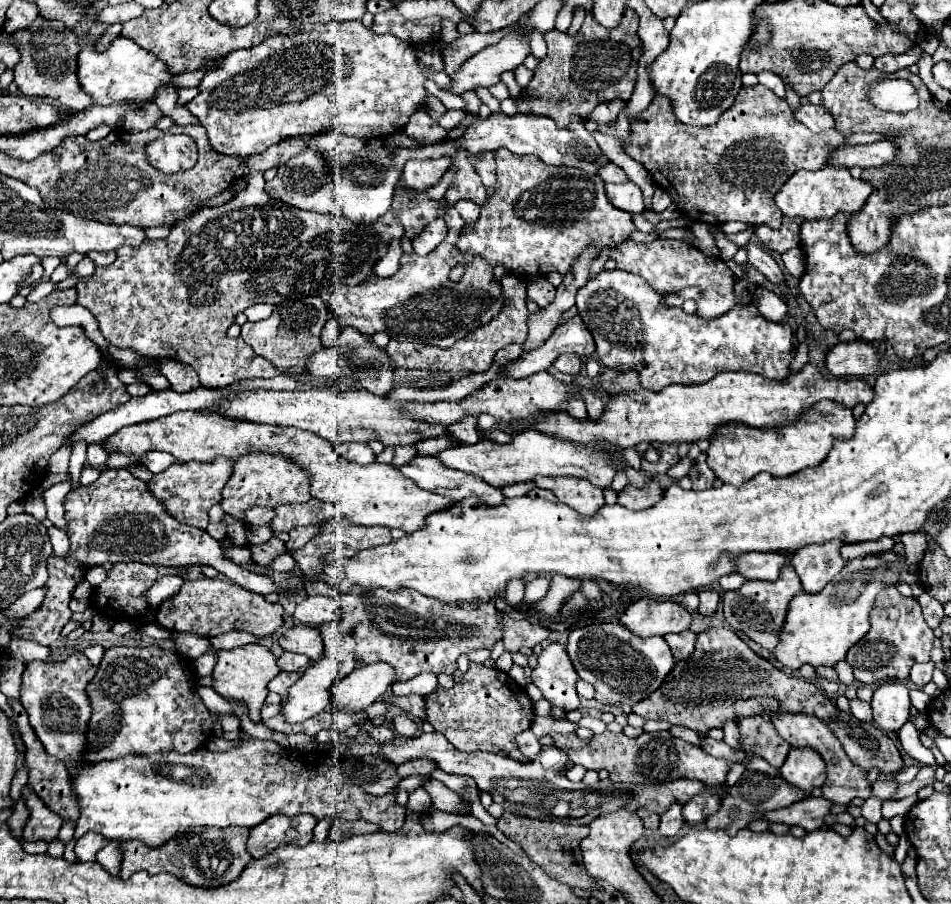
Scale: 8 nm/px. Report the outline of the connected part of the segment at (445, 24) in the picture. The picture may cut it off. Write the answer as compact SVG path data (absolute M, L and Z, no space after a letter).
M443 19L442 21L442 42L446 45L442 45L440 50L442 51L447 45L452 43L455 39L457 39L460 34L456 29L456 25L450 21L449 19Z

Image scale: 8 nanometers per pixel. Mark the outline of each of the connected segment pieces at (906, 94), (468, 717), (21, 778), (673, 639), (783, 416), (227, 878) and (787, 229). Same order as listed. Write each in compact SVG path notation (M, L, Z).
M884 80L870 88L868 100L880 110L896 114L918 108L918 94L908 80Z
M470 664L464 680L454 688L436 688L426 700L428 722L436 732L448 734L448 742L456 750L486 750L498 754L500 750L508 752L516 760L526 760L516 748L512 738L528 730L534 718L532 700L526 696L524 688L518 684L508 686L508 676L496 668L486 668L484 664Z
M22 766L22 768L16 772L14 780L12 780L12 796L14 796L14 802L20 798L22 788L24 788L26 784L28 784L28 770Z
M684 630L680 634L670 634L664 638L666 638L668 646L672 648L672 654L676 660L686 660L692 656L694 642L696 642L696 634L692 630Z
M808 364L800 374L790 380L770 382L762 376L750 376L748 372L720 372L706 384L682 386L670 384L662 390L634 390L620 392L604 406L602 416L594 420L576 420L568 412L558 410L536 422L536 430L560 440L572 440L580 444L606 440L618 448L630 448L640 442L698 442L710 438L714 430L726 422L738 420L754 428L772 428L786 420L796 420L804 410L820 400L834 400L848 408L856 404L870 404L874 398L872 388L858 378L824 378L816 366Z
M192 828L188 836L178 836L178 840L170 840L170 844L162 848L146 848L146 844L138 840L124 842L124 860L120 878L126 880L132 872L146 870L150 874L168 872L190 886L200 888L218 888L226 886L242 874L242 870L250 864L250 854L246 852L246 828Z
M784 220L782 228L778 232L766 228L766 226L756 226L756 236L758 240L772 252L784 254L786 250L794 248L800 244L800 226L804 220Z

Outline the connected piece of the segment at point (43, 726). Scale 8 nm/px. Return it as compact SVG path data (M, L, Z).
M76 652L64 662L32 662L22 678L20 702L30 716L30 724L44 744L50 756L66 760L68 756L80 756L86 746L86 724L92 708L86 698L84 686L94 678L96 668L88 664L86 656Z

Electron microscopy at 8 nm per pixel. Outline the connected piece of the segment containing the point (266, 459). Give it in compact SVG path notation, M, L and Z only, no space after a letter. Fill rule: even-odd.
M242 456L234 462L232 476L222 488L222 510L234 520L244 524L244 512L252 506L280 506L280 504L304 504L310 500L306 472L294 468L284 456Z

